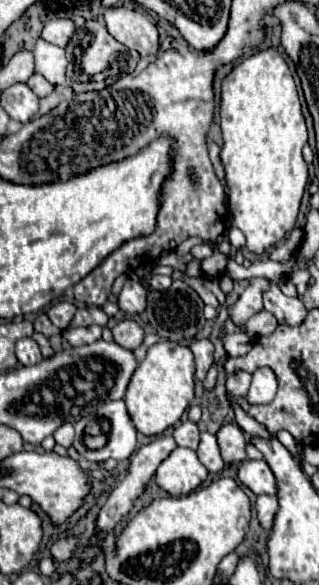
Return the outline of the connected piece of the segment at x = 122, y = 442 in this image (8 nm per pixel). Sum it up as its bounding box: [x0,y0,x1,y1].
[73,400,137,464]

